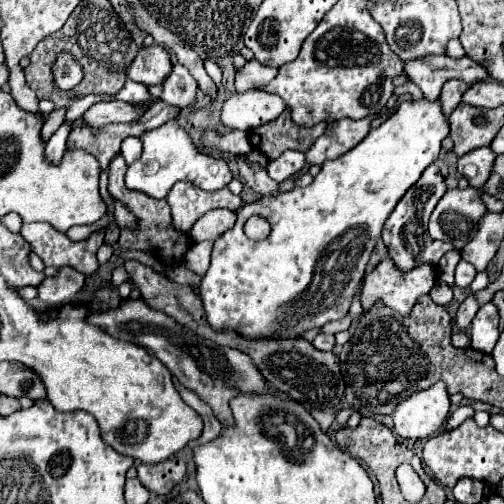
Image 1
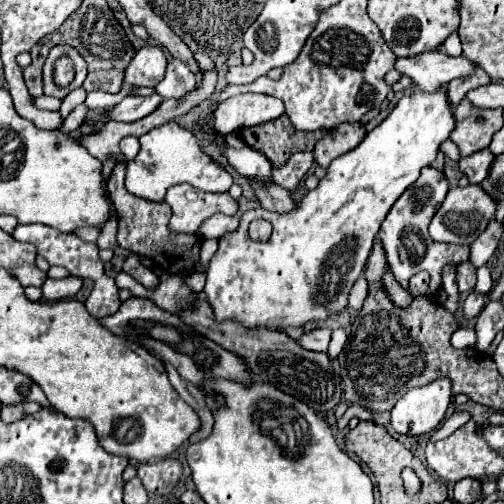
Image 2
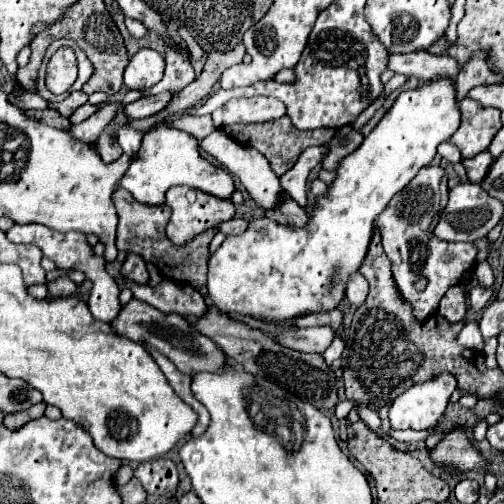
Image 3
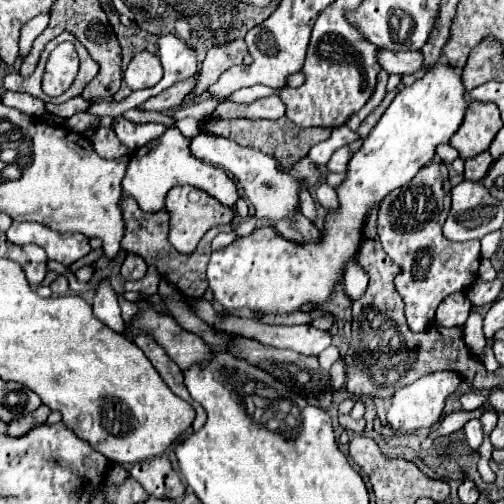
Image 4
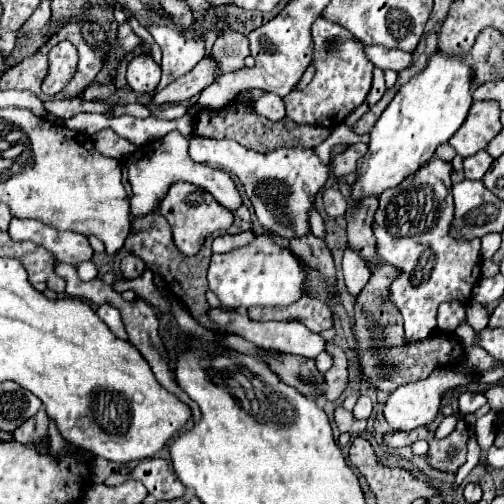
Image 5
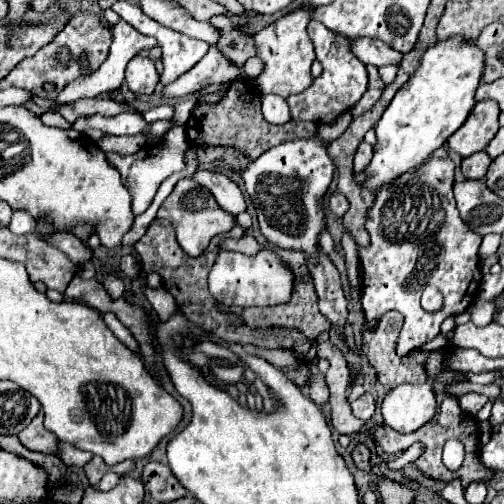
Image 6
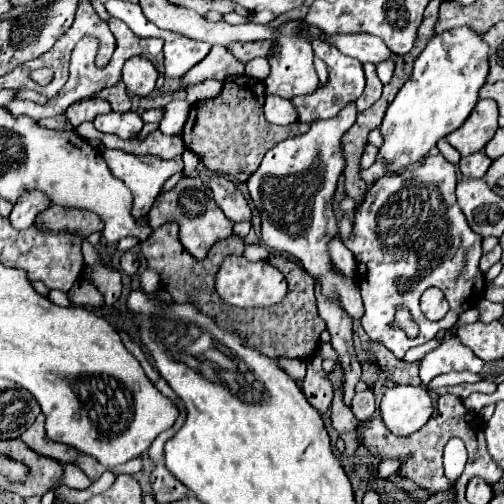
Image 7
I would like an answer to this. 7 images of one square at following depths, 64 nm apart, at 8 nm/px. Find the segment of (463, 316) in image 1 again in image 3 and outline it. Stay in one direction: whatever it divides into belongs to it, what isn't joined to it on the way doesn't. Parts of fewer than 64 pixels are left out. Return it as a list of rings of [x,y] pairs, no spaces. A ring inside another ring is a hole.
[[[474,286],[470,292],[468,292],[468,306],[470,310],[478,312],[482,310],[490,300],[492,300],[492,288],[482,288],[482,286]]]

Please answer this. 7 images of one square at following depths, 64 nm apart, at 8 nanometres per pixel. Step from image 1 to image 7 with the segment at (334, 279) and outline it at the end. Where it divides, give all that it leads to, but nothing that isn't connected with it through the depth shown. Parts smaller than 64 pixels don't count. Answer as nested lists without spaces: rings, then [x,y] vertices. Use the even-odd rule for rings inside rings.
[[[454,28],[434,36],[418,56],[412,76],[400,88],[384,114],[380,124],[384,142],[376,162],[380,162],[386,172],[400,172],[406,166],[424,160],[424,156],[438,144],[440,138],[446,138],[450,132],[460,128],[470,116],[486,76],[488,46],[482,42],[480,34],[472,32],[470,28]],[[226,256],[224,262],[220,264],[218,272],[216,272],[216,292],[218,296],[232,306],[274,306],[280,300],[284,300],[286,292],[288,292],[288,282],[284,278],[284,274],[274,268],[266,258],[258,260],[258,262],[250,262],[244,256]]]

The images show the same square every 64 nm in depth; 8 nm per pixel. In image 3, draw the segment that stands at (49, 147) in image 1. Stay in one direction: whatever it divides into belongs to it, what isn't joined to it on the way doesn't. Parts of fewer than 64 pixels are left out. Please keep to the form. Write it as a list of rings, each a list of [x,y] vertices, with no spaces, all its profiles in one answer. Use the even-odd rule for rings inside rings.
[[[86,102],[84,106],[80,106],[80,108],[76,108],[76,110],[74,110],[74,114],[70,116],[70,124],[72,124],[72,126],[80,124],[80,122],[82,122],[82,120],[86,120],[92,112],[96,112],[96,108],[94,108],[92,104],[88,104],[88,102]]]

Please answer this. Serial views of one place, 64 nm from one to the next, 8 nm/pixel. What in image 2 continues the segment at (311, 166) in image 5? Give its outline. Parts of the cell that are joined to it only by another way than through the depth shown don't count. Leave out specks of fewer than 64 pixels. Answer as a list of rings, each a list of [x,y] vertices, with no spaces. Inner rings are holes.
[[[216,135],[214,142],[224,147],[225,155],[228,156],[230,164],[236,168],[236,172],[244,174],[244,176],[256,176],[256,178],[264,178],[268,180],[270,178],[270,162],[268,158],[254,150],[254,148],[242,148],[242,150],[234,150],[234,148],[228,148],[225,145],[223,135]]]

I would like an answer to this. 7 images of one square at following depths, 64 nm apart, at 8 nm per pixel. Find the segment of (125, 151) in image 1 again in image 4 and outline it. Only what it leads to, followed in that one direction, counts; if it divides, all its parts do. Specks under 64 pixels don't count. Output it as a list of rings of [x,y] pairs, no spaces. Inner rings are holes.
[[[120,118],[116,122],[114,130],[116,130],[116,136],[120,138],[120,142],[130,152],[134,152],[140,146],[144,146],[148,140],[152,140],[154,136],[160,136],[166,130],[166,126],[162,126],[162,124],[134,124],[126,118]]]

